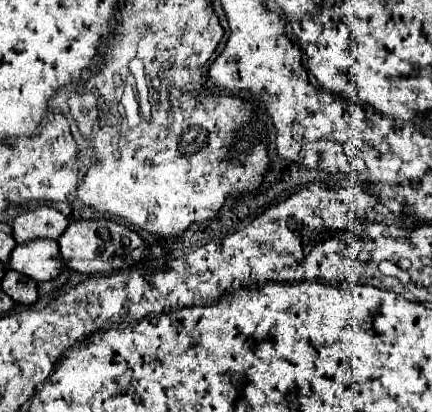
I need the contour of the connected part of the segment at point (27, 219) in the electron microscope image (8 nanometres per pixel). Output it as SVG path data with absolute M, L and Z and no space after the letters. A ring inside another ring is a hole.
M38 206L34 210L24 210L12 220L12 236L18 244L34 240L34 238L52 238L66 230L68 220L62 212L50 206Z

